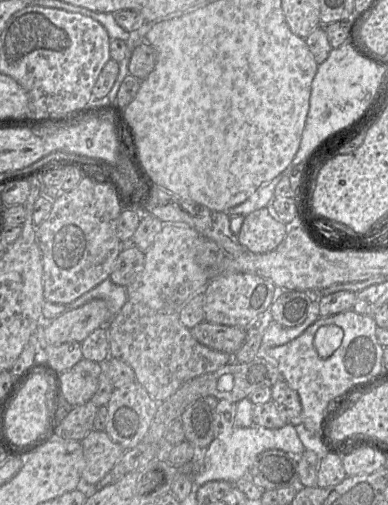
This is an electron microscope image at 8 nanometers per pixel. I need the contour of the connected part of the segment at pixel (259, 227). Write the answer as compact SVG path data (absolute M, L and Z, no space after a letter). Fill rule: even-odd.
M264 207L244 217L237 238L245 251L263 254L273 251L282 242L288 230L288 225L275 220Z

